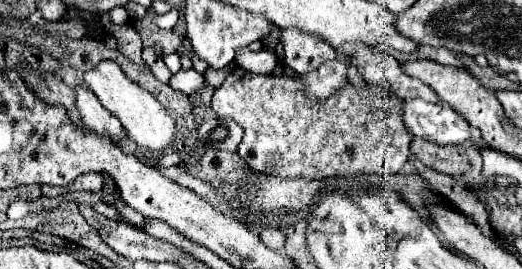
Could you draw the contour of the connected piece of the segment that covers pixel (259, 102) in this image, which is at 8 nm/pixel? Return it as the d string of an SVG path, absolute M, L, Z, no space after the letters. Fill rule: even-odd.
M234 69L212 97L212 109L220 117L232 117L244 127L244 139L238 147L238 155L256 173L274 175L280 179L324 179L334 175L346 177L358 173L388 175L400 171L406 165L412 137L402 125L402 99L398 99L398 95L388 85L386 89L382 89L364 83L362 89L366 89L366 97L362 97L362 89L346 85L346 89L340 89L326 101L310 101L310 97L302 93L300 83L300 75L260 75L244 69Z

